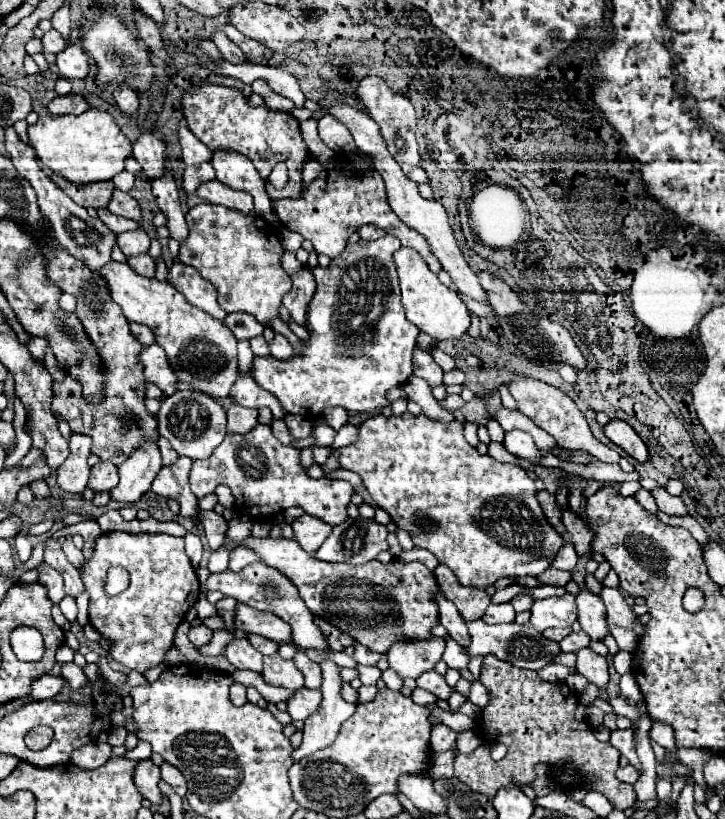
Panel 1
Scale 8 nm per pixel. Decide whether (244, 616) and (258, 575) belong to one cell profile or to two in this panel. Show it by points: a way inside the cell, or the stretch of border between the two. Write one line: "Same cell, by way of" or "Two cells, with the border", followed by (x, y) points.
Two cells, with the border (239, 603), (251, 606), (256, 610), (270, 611), (272, 614), (279, 616), (283, 621), (286, 621), (292, 627), (294, 644)

